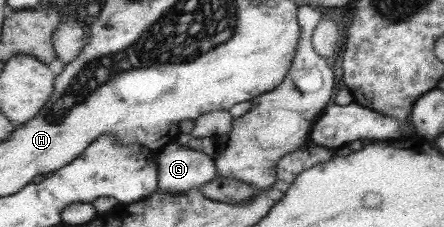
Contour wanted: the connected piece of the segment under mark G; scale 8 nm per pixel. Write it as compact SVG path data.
M173 140L157 152L158 191L169 194L181 194L191 188L200 188L208 181L213 181L216 175L214 159L202 152L195 152L186 146L181 146Z

